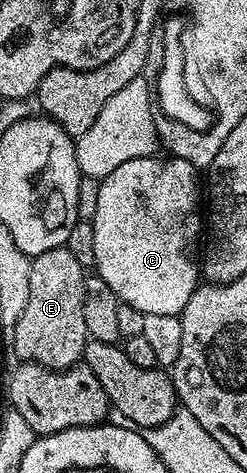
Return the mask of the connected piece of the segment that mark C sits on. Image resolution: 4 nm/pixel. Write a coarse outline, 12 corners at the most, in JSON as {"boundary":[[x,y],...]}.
{"boundary":[[200,170],[100,180],[93,269],[122,304],[182,314],[201,284]]}

